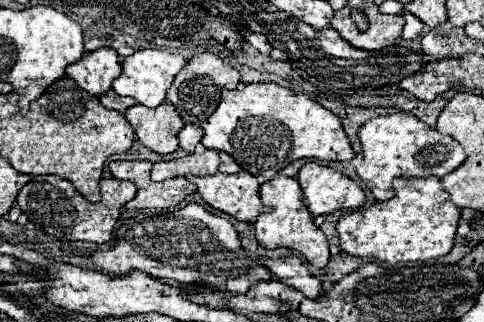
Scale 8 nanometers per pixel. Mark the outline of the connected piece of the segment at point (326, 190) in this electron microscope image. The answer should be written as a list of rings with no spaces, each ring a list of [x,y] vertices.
[[[307,161],[299,169],[297,179],[313,215],[329,215],[343,209],[355,211],[365,203],[365,193],[353,179],[317,161]]]

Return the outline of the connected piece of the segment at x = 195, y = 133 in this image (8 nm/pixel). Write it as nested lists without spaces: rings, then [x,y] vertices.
[[[187,123],[179,133],[179,145],[187,153],[195,153],[201,139],[203,139],[203,129],[199,125],[193,125],[193,123]]]

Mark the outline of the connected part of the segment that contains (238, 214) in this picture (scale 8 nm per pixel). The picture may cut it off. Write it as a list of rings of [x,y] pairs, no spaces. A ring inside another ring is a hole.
[[[239,171],[235,175],[215,173],[209,177],[187,177],[191,183],[197,185],[201,197],[221,213],[235,217],[237,221],[253,223],[257,215],[265,211],[259,199],[259,183],[257,179],[247,173]]]

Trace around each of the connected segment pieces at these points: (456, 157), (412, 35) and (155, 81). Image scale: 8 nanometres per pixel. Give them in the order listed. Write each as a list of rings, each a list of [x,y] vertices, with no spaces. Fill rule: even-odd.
[[[391,113],[367,121],[359,129],[359,141],[363,147],[363,161],[357,173],[363,179],[363,183],[371,189],[377,201],[385,201],[395,195],[395,177],[443,177],[455,171],[455,167],[459,167],[467,159],[467,153],[455,139],[439,133],[437,129],[431,129],[427,123],[419,121],[415,115],[409,113]]]
[[[403,13],[403,19],[405,19],[405,29],[403,29],[403,39],[405,41],[413,41],[413,39],[419,39],[425,31],[425,25],[411,13]]]
[[[161,49],[135,51],[133,55],[129,55],[123,61],[123,73],[119,79],[113,81],[113,91],[117,95],[133,97],[137,103],[141,103],[145,107],[159,107],[167,97],[173,77],[183,69],[183,65],[185,65],[185,59],[181,55],[173,55],[169,51],[161,51]]]

